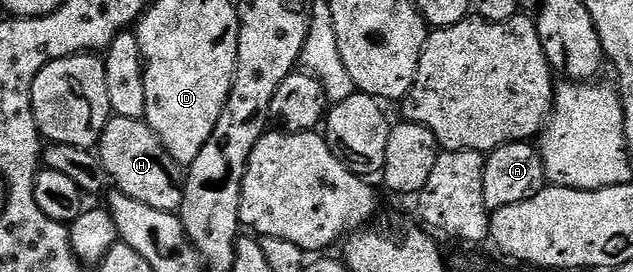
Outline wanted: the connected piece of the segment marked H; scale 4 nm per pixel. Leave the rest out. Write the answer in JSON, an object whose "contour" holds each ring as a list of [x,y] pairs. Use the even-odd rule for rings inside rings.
{"contour":[[[122,116],[110,118],[101,135],[99,155],[116,191],[135,198],[135,202],[155,206],[155,210],[177,212],[180,209],[185,193],[182,165],[169,157],[163,142],[159,142],[144,120]]]}

